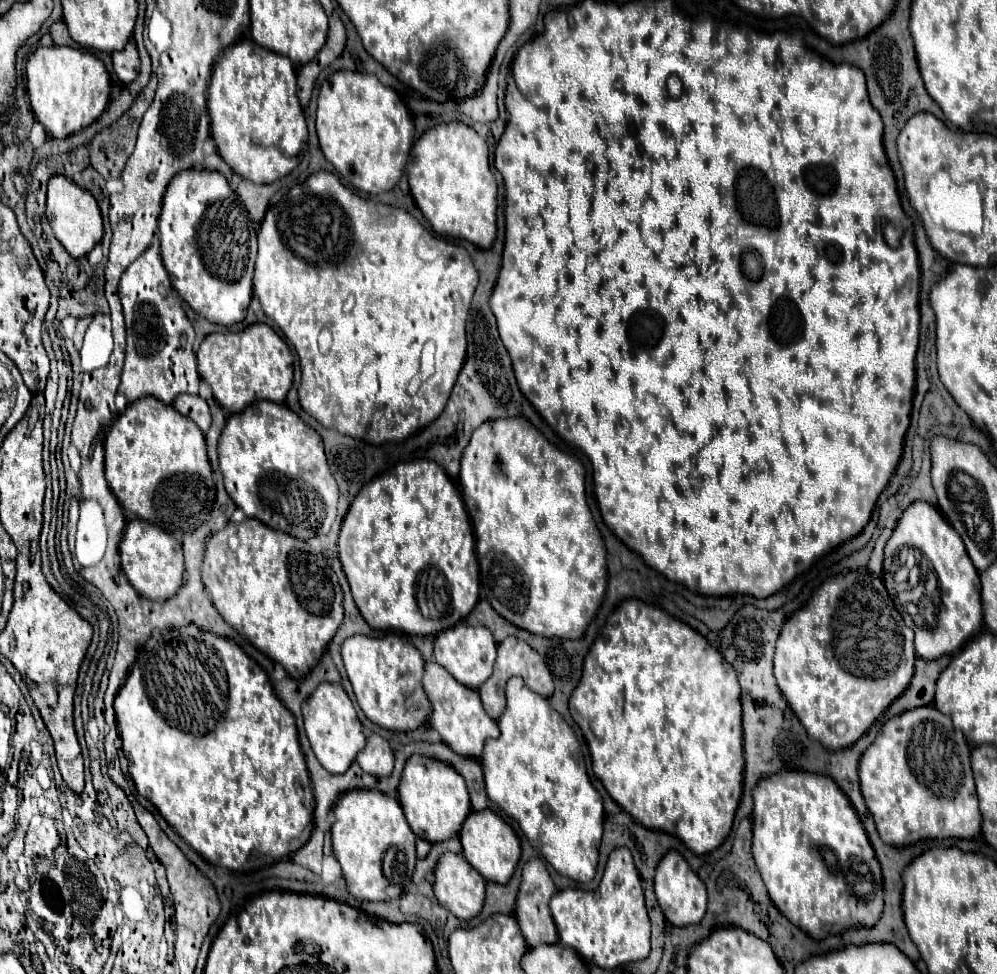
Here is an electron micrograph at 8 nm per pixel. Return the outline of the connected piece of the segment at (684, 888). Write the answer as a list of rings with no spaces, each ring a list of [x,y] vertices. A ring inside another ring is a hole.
[[[677,852],[665,854],[663,860],[661,860],[661,864],[657,866],[657,872],[655,872],[655,896],[657,896],[657,902],[659,902],[665,918],[673,926],[699,924],[701,918],[703,918],[703,914],[705,914],[705,906],[707,906],[705,884],[689,868],[689,864],[685,862],[685,858],[679,856]]]

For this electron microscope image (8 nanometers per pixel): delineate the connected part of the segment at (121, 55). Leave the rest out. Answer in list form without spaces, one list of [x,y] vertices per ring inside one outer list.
[[[129,40],[121,52],[113,52],[111,58],[113,70],[121,82],[129,84],[137,78],[137,46],[133,40]]]

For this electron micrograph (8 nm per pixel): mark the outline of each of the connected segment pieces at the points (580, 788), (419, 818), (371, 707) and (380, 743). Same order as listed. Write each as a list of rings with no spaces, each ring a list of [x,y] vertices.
[[[521,678],[507,684],[507,708],[497,720],[501,736],[485,744],[481,764],[487,784],[487,796],[505,814],[521,826],[527,840],[547,854],[555,854],[555,870],[577,882],[589,882],[595,876],[599,860],[599,844],[603,834],[603,800],[587,776],[583,754],[573,728],[549,706],[547,698],[535,694]]]
[[[413,756],[405,764],[399,784],[399,802],[413,834],[431,844],[457,836],[465,818],[471,814],[469,792],[463,776],[457,774],[455,768],[451,768],[449,764],[423,756]]]
[[[387,634],[383,638],[351,636],[341,646],[341,656],[357,704],[373,724],[385,730],[409,732],[429,722],[431,704],[423,688],[425,660],[415,646],[397,634]]]
[[[371,734],[367,738],[367,746],[365,750],[361,750],[357,754],[357,764],[361,764],[361,768],[365,772],[369,772],[371,776],[377,778],[387,778],[393,772],[393,750],[389,746],[389,742],[385,738],[381,738],[379,734]]]

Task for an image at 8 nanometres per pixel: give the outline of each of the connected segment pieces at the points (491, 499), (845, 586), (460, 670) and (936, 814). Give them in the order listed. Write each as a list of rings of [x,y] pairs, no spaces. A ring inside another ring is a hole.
[[[527,418],[489,420],[473,432],[463,452],[461,490],[475,526],[481,588],[495,612],[539,636],[579,640],[595,618],[607,590],[607,550],[585,500],[581,460],[550,443]]]
[[[847,572],[843,576],[833,576],[833,578],[827,578],[821,588],[811,596],[811,600],[801,608],[797,610],[781,628],[781,634],[777,638],[777,644],[775,644],[775,654],[773,654],[773,674],[775,674],[775,680],[777,680],[777,686],[781,690],[781,694],[785,696],[785,700],[789,702],[791,710],[797,714],[797,718],[801,720],[801,724],[805,726],[805,730],[809,732],[811,738],[819,740],[827,750],[839,750],[839,748],[849,748],[853,746],[867,730],[869,726],[885,712],[885,708],[889,704],[893,704],[893,700],[897,700],[897,696],[901,696],[901,692],[905,692],[905,688],[909,686],[909,680],[913,676],[913,666],[915,666],[915,646],[913,646],[913,630],[905,626],[905,622],[901,620],[901,614],[893,608],[893,602],[889,600],[889,594],[883,586],[883,580],[869,572],[865,574],[859,574],[859,572]]]
[[[457,624],[445,632],[439,632],[433,650],[435,662],[441,664],[445,670],[449,670],[449,674],[457,682],[473,690],[477,690],[491,676],[495,654],[497,654],[497,644],[491,632],[485,626],[465,626],[465,624]]]
[[[921,706],[903,712],[885,722],[883,732],[865,750],[859,762],[859,782],[865,804],[875,820],[877,832],[885,844],[907,846],[925,838],[975,838],[981,832],[981,810],[975,794],[975,782],[969,760],[969,746],[963,734],[955,730],[951,720],[933,706]]]

